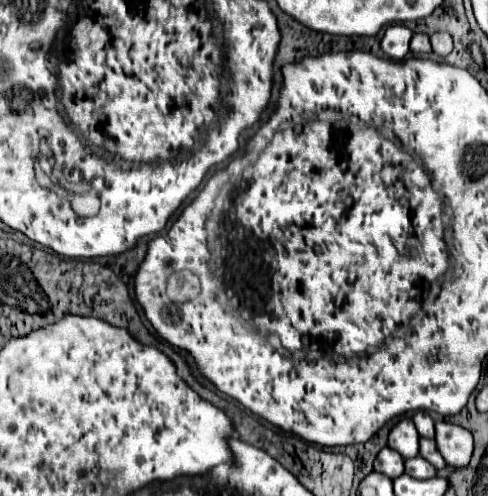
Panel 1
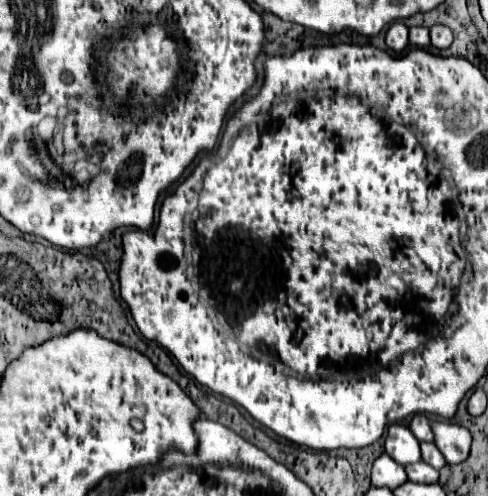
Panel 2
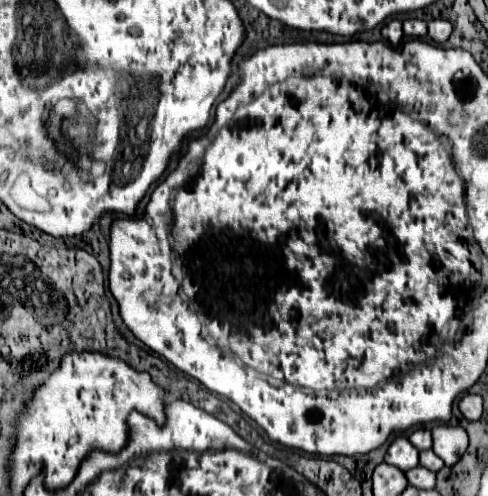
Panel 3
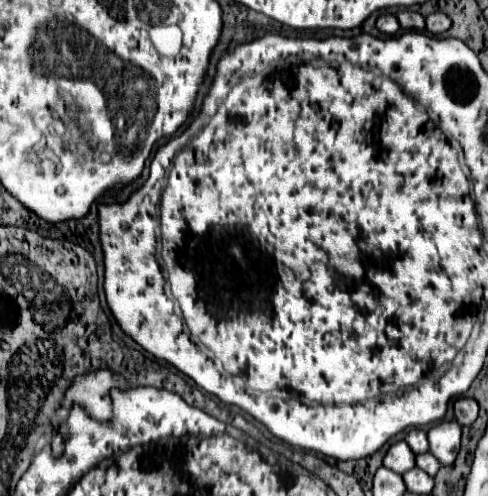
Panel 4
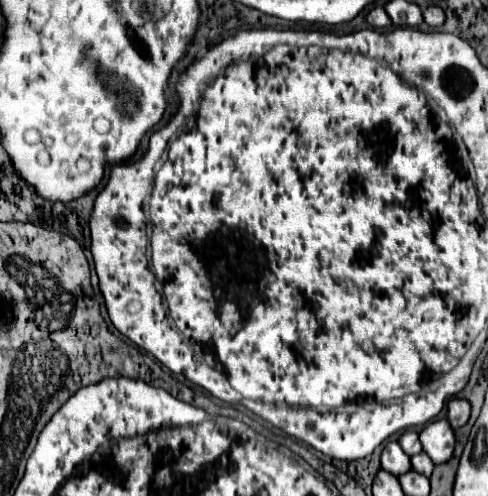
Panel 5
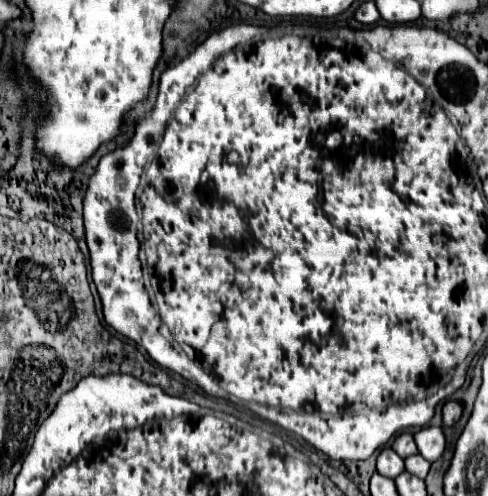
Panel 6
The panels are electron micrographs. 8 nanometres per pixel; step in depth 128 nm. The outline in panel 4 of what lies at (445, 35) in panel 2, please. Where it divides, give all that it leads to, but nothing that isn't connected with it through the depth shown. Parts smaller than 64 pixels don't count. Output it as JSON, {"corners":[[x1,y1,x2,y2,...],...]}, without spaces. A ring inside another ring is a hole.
{"corners":[[442,12,430,14,426,18,426,30,432,32,432,34,444,34,450,26,452,26,452,20,446,14,442,14]]}

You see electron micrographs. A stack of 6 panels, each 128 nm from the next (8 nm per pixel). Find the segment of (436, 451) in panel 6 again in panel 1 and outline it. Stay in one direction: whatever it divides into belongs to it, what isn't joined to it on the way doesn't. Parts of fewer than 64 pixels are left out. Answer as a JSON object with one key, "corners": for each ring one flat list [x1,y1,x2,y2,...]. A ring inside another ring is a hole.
{"corners":[[436,422,436,444,450,466,468,466,472,458,472,434,466,428,452,422]]}

